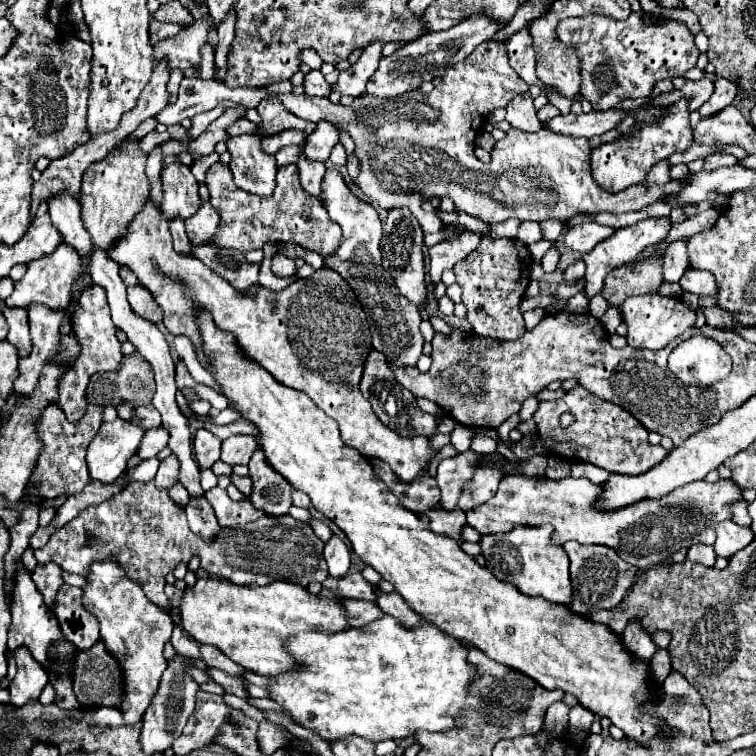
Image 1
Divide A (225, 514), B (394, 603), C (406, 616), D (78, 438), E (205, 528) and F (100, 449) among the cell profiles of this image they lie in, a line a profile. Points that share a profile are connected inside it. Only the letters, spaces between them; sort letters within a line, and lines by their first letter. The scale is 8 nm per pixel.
A
B C
D
E
F

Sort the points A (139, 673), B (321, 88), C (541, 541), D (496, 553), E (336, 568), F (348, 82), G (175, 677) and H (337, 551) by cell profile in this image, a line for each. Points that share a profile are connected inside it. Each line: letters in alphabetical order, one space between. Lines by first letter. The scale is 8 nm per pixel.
A
B
C D
E H
F
G

